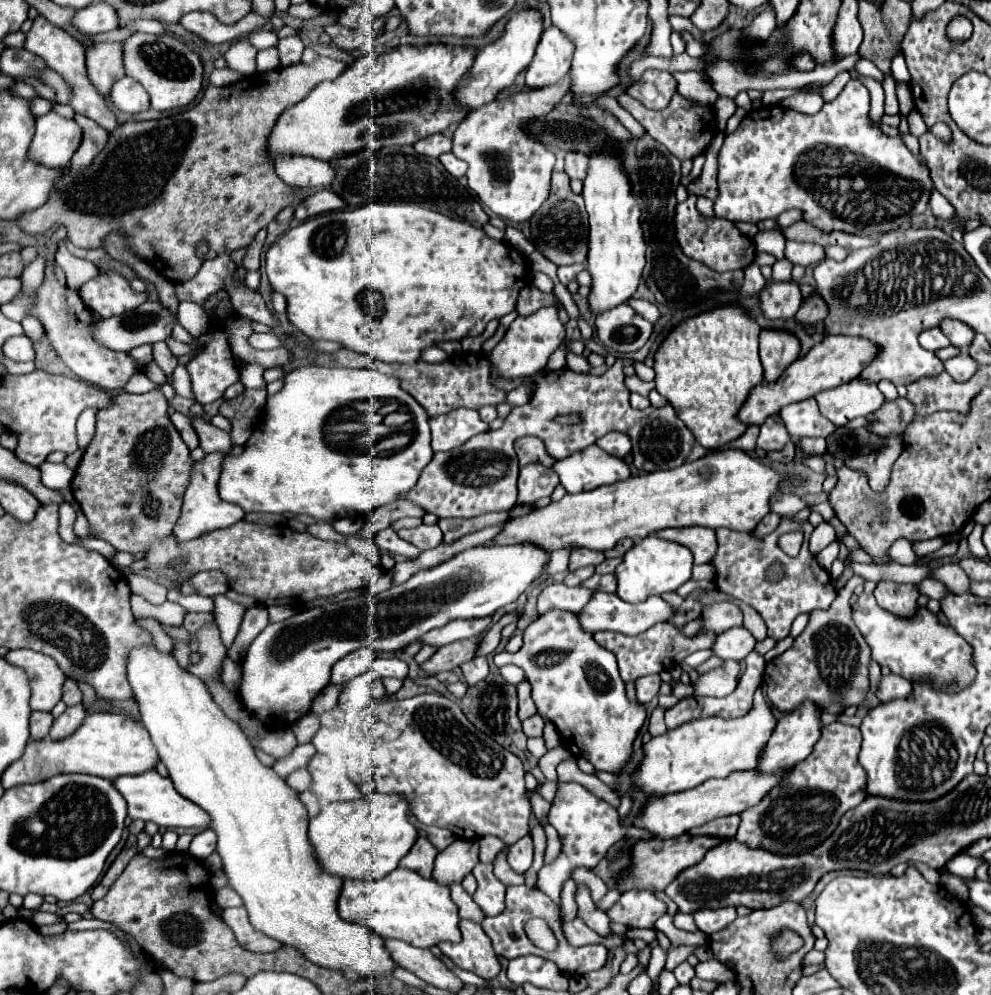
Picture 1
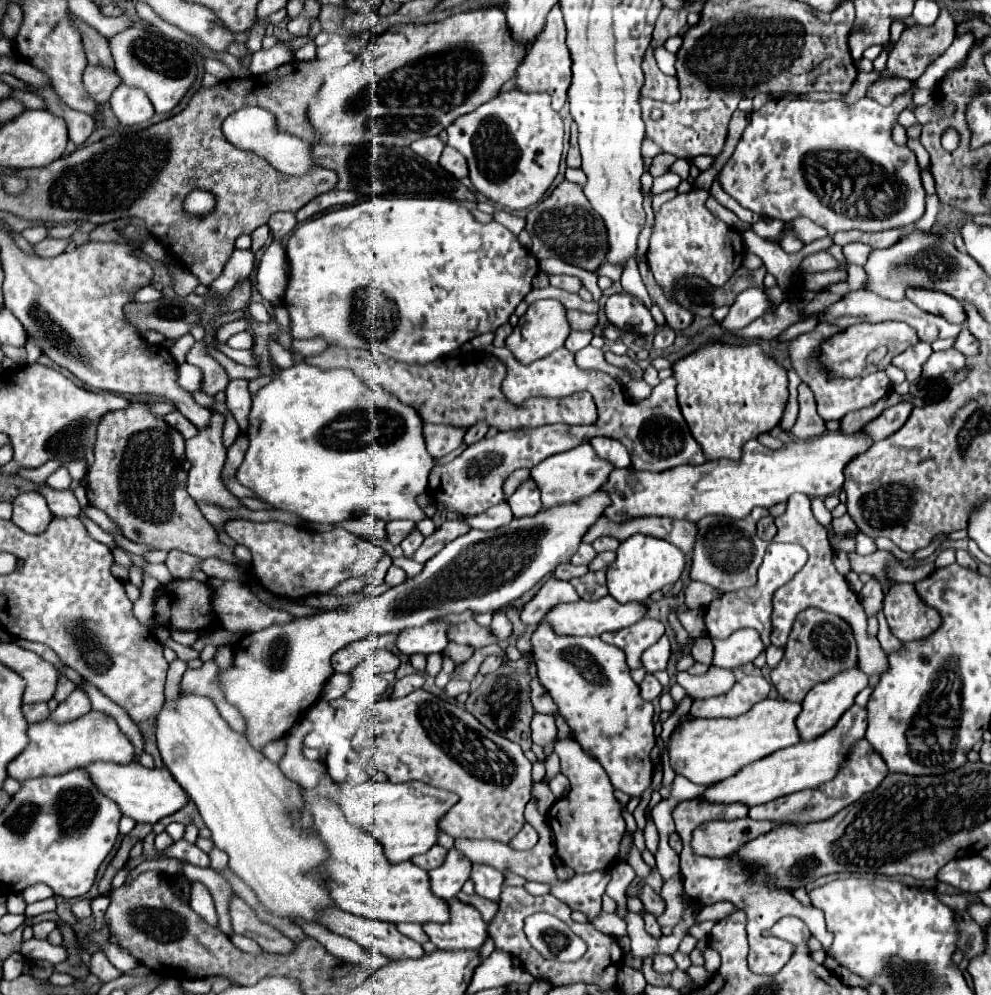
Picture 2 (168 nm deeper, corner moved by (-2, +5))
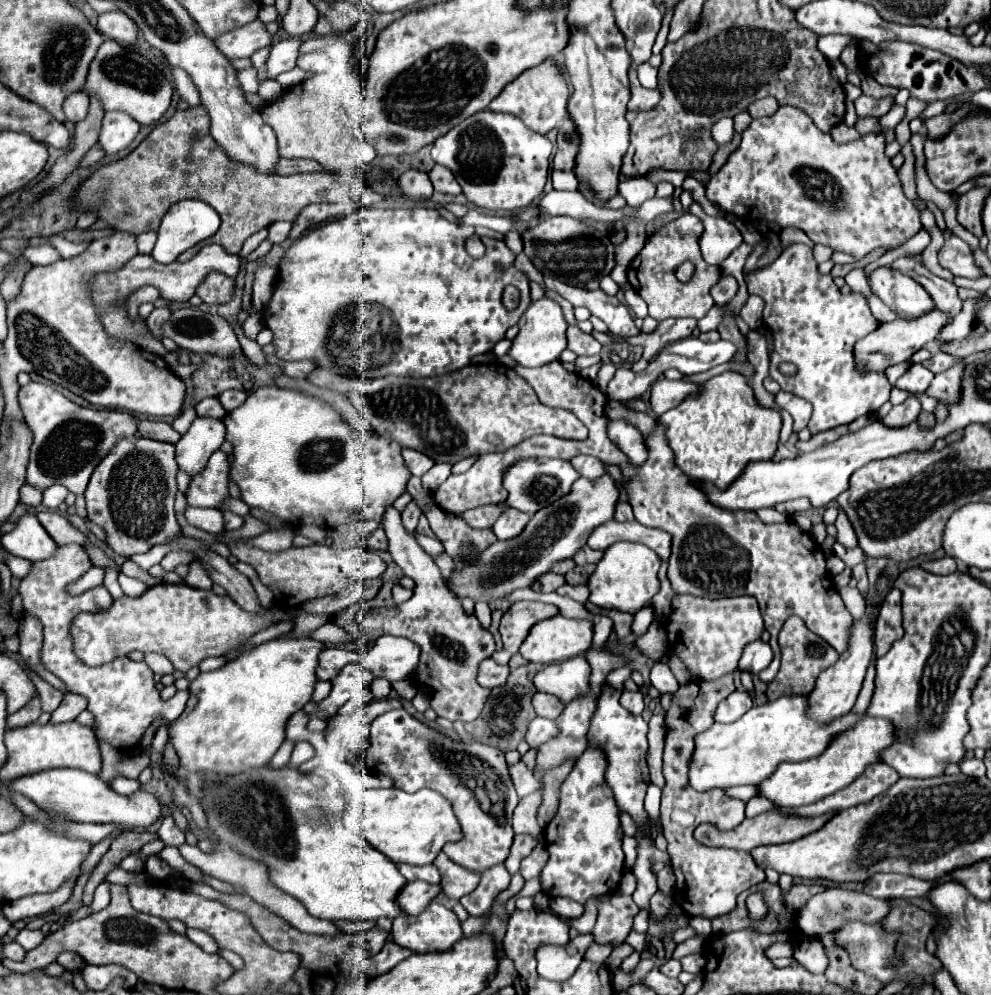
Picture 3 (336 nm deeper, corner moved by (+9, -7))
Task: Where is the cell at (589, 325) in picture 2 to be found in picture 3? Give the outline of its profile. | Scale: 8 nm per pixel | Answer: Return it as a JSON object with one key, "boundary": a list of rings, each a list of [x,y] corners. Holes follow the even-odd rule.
{"boundary":[[[568,326],[566,334],[568,334],[568,348],[572,352],[576,352],[578,356],[582,356],[582,354],[590,356],[590,354],[598,354],[602,350],[602,344],[592,334],[582,332],[578,326]]]}

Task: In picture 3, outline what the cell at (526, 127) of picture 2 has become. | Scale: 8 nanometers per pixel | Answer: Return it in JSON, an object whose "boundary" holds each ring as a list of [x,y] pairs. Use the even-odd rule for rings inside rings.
{"boundary":[[[486,108],[440,136],[432,144],[432,160],[452,170],[470,204],[482,210],[518,212],[542,196],[552,148],[546,136],[528,128],[518,116]]]}

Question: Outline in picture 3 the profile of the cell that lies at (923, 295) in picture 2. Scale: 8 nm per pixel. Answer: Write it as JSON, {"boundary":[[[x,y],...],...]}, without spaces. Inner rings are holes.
{"boundary":[[[874,270],[870,274],[870,286],[872,292],[902,320],[920,318],[932,312],[932,308],[936,310],[934,300],[928,296],[924,286],[898,270]]]}

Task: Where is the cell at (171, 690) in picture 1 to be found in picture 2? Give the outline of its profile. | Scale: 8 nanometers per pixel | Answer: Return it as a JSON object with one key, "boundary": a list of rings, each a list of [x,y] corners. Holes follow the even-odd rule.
{"boundary":[[[181,694],[175,702],[165,702],[157,716],[157,736],[157,748],[163,764],[197,804],[205,826],[213,834],[213,844],[229,854],[229,868],[255,890],[261,906],[275,916],[285,916],[293,922],[295,918],[317,922],[317,912],[333,906],[333,902],[329,900],[325,882],[319,876],[307,876],[305,870],[313,870],[323,864],[323,860],[327,860],[327,850],[317,836],[309,834],[311,816],[307,812],[303,812],[299,822],[295,822],[289,814],[291,810],[305,810],[299,784],[285,778],[279,766],[255,750],[243,734],[231,730],[209,698]]]}

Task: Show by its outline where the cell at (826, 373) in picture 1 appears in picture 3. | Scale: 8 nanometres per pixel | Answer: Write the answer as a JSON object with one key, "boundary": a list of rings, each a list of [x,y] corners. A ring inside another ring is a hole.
{"boundary":[[[934,310],[934,312],[924,314],[920,318],[914,318],[914,320],[900,320],[900,318],[896,318],[894,322],[880,324],[874,332],[870,332],[868,336],[864,336],[862,340],[858,340],[854,344],[854,360],[864,368],[862,356],[866,356],[866,370],[868,372],[884,372],[888,366],[908,362],[910,356],[916,350],[920,350],[926,342],[936,338],[936,332],[940,332],[940,328],[946,324],[946,318],[948,316],[944,316],[944,312]],[[896,330],[900,330],[900,334]]]}

